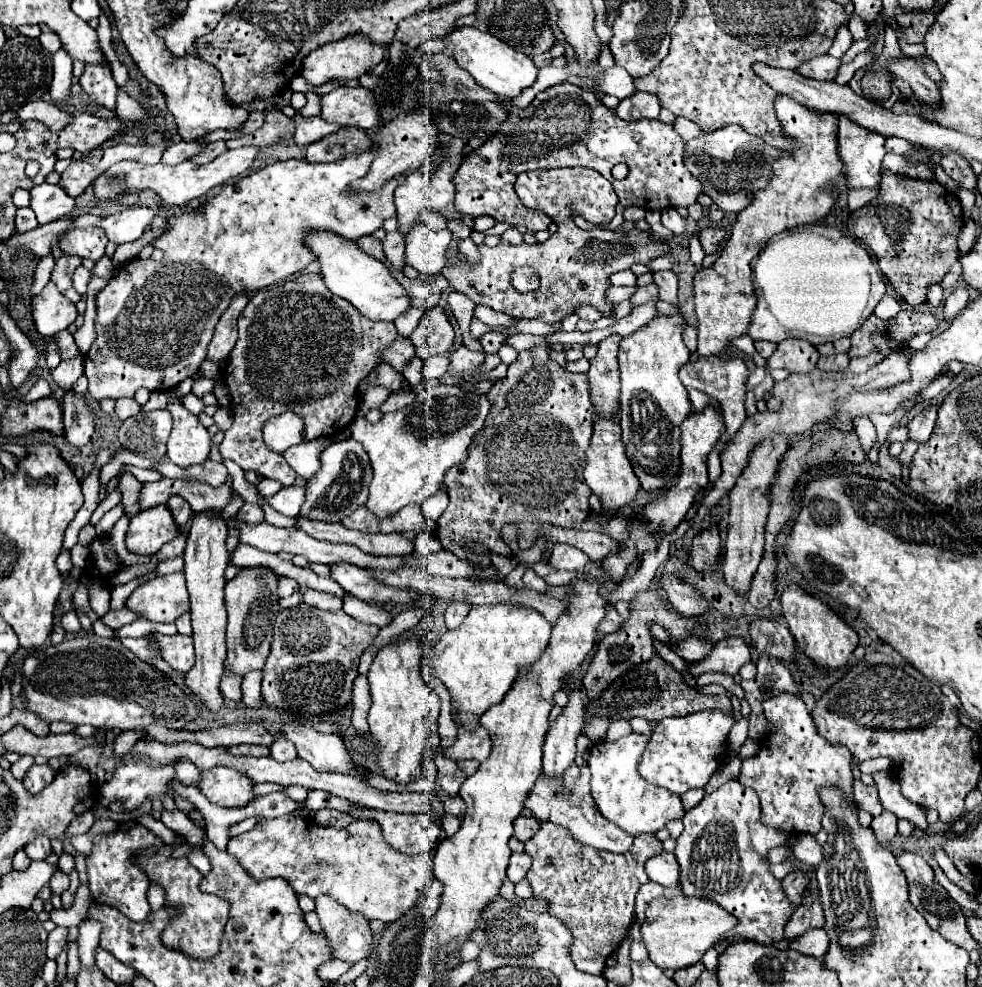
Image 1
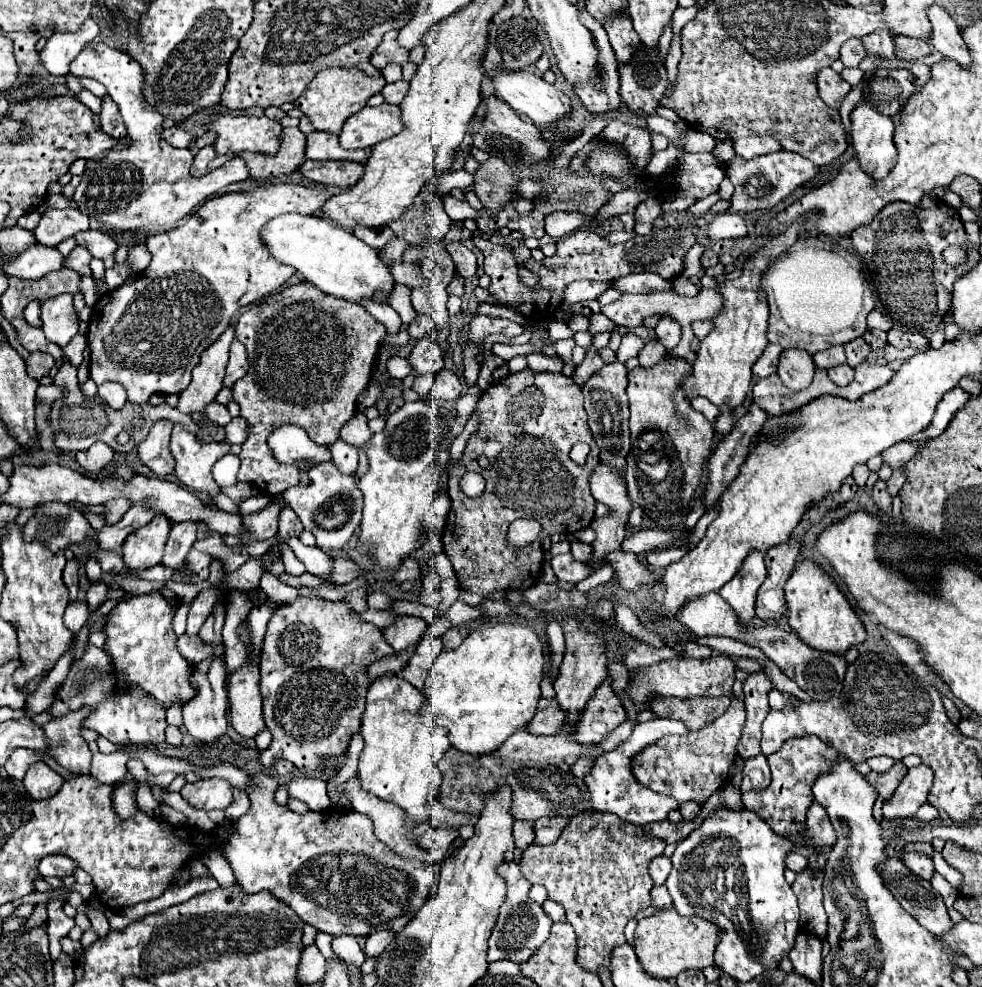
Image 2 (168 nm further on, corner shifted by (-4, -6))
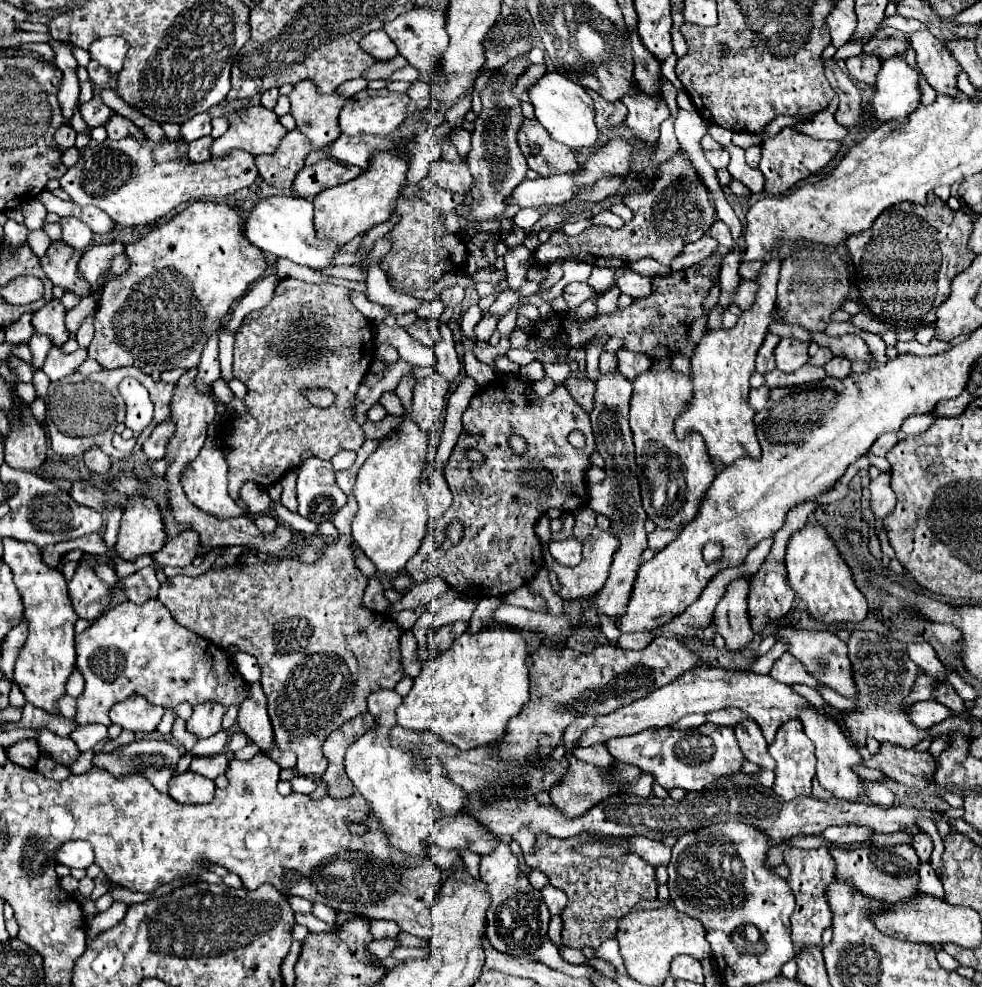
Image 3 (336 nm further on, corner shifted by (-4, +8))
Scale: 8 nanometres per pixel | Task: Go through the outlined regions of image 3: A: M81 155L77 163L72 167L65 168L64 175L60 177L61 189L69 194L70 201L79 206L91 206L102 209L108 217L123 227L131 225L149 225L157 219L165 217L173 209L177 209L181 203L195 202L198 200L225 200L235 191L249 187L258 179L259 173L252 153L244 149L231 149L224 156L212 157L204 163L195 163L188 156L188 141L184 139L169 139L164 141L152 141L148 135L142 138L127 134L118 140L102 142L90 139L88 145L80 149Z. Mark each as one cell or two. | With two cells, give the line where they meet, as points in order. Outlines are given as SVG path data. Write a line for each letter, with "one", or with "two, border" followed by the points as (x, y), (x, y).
A: one

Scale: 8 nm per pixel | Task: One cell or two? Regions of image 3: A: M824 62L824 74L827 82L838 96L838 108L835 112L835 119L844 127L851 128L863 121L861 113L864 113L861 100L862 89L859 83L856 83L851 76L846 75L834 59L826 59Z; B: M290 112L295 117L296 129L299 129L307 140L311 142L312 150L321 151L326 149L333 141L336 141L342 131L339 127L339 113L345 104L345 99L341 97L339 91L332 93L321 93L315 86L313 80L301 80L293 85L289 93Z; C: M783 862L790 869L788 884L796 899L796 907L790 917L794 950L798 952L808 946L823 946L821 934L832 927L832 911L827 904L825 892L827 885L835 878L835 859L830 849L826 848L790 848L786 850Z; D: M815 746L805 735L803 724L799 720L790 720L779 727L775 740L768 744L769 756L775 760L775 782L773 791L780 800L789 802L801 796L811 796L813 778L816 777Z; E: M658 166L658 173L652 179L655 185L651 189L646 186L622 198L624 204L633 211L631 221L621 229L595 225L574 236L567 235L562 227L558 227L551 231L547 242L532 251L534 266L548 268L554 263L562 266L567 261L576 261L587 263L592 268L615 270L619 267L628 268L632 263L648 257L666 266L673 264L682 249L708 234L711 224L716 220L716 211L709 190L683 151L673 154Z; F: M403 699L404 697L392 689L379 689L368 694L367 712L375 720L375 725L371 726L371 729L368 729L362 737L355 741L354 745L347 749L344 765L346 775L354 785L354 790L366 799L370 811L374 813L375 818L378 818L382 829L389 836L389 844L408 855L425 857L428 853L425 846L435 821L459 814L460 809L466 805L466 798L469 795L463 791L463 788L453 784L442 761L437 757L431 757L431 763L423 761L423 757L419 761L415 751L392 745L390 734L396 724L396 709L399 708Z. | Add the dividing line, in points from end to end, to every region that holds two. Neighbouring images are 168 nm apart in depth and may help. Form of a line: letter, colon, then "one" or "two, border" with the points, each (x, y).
A: one
B: one
C: one
D: one
E: one
F: one

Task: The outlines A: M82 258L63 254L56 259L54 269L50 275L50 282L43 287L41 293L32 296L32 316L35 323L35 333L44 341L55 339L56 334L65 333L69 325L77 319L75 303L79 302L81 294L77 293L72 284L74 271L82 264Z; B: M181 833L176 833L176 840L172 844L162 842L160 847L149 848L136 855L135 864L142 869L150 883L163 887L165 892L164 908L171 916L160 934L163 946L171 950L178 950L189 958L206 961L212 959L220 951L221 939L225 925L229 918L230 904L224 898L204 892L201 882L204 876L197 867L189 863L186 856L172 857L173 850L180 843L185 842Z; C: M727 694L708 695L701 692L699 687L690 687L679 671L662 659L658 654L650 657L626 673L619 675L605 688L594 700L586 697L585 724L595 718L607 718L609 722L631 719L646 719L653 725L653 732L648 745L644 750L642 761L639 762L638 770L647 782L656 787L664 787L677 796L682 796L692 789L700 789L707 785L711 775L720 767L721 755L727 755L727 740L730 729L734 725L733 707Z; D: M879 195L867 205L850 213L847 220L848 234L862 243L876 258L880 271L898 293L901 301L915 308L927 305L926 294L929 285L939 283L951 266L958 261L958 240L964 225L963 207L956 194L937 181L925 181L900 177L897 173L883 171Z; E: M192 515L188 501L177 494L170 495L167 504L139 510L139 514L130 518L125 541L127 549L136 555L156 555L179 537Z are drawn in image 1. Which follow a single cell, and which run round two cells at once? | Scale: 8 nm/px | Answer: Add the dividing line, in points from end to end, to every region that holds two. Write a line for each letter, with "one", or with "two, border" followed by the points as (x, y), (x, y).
A: two, border (50, 282), (62, 293), (74, 304)
B: one
C: two, border (731, 714), (717, 709), (698, 710), (684, 716), (662, 718), (653, 725)
D: one
E: two, border (166, 504), (175, 523), (181, 528)

